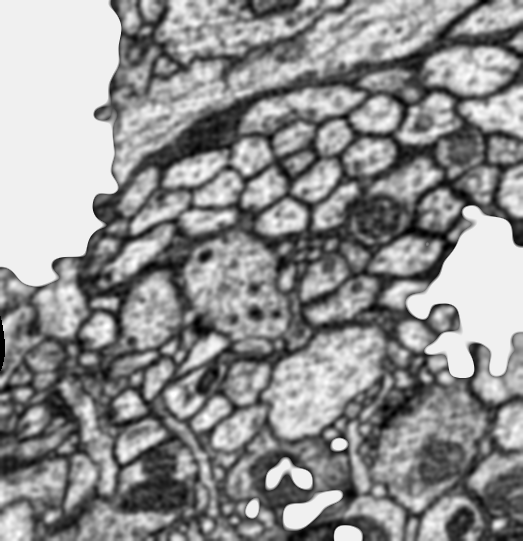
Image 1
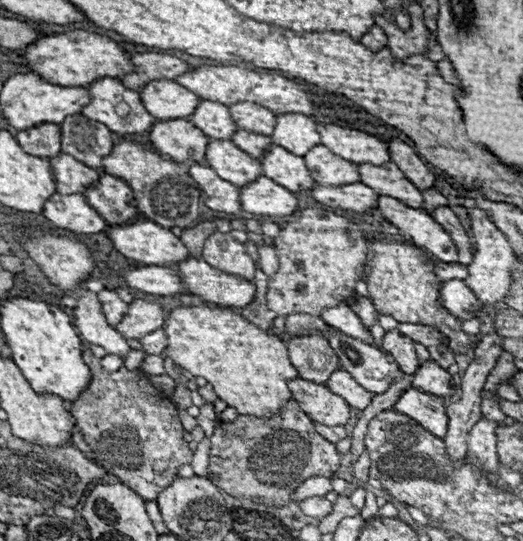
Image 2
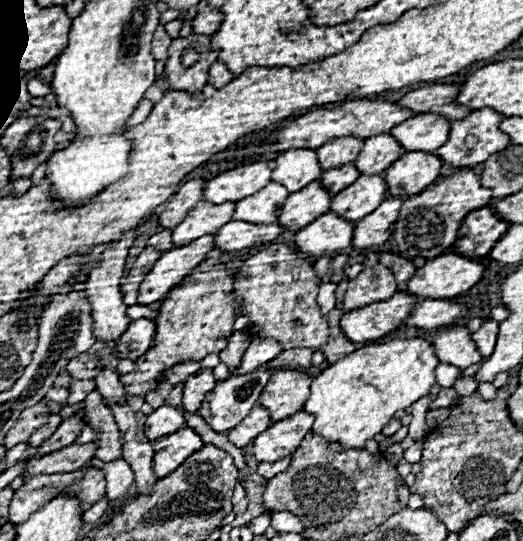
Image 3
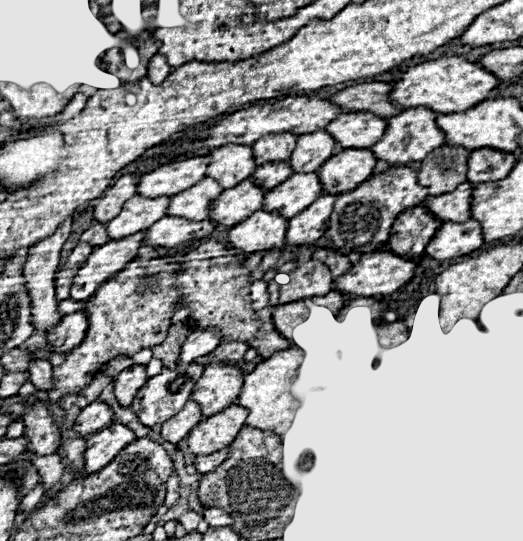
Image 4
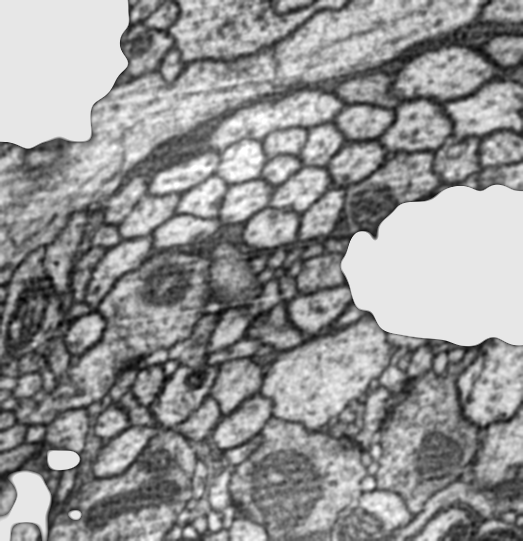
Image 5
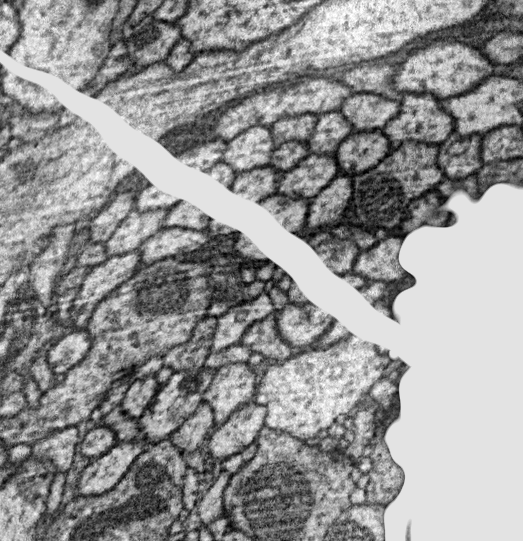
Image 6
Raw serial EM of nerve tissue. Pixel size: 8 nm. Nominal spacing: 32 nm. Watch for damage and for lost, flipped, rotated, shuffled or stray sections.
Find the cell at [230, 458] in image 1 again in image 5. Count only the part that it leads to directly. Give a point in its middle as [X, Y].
[236, 457]

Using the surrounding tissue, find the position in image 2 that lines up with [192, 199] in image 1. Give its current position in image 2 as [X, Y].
[355, 173]

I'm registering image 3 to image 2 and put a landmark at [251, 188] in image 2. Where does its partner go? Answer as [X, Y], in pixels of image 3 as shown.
[345, 222]

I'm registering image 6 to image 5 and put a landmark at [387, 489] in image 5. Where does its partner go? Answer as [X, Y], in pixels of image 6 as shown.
[377, 503]

